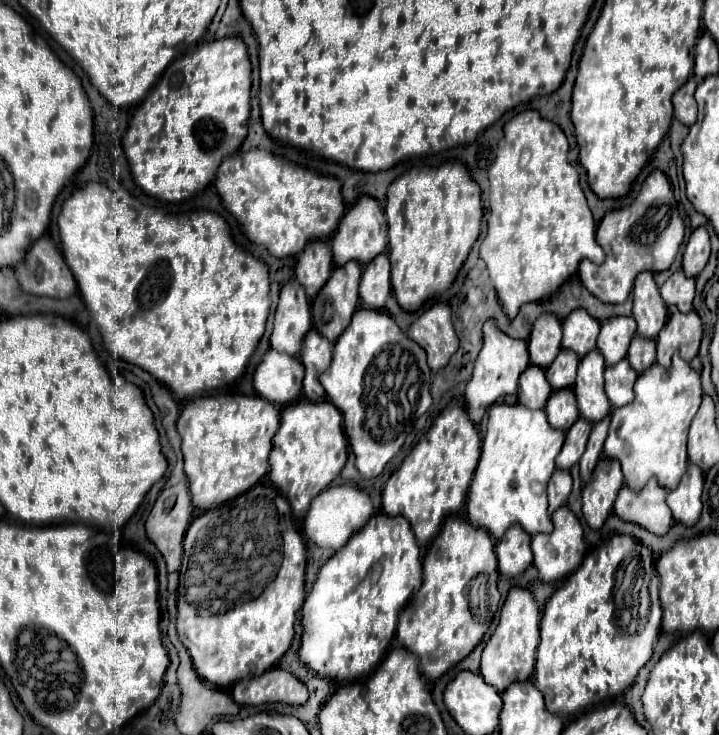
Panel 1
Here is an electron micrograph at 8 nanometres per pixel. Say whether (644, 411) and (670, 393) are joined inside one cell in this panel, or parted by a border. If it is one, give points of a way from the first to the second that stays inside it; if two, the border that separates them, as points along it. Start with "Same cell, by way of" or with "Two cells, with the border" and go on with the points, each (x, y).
Same cell, by way of (666, 401)

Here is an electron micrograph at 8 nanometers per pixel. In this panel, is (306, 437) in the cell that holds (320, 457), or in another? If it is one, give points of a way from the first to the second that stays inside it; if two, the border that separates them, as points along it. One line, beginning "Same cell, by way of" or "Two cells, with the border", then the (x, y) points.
Same cell, by way of (313, 447)

